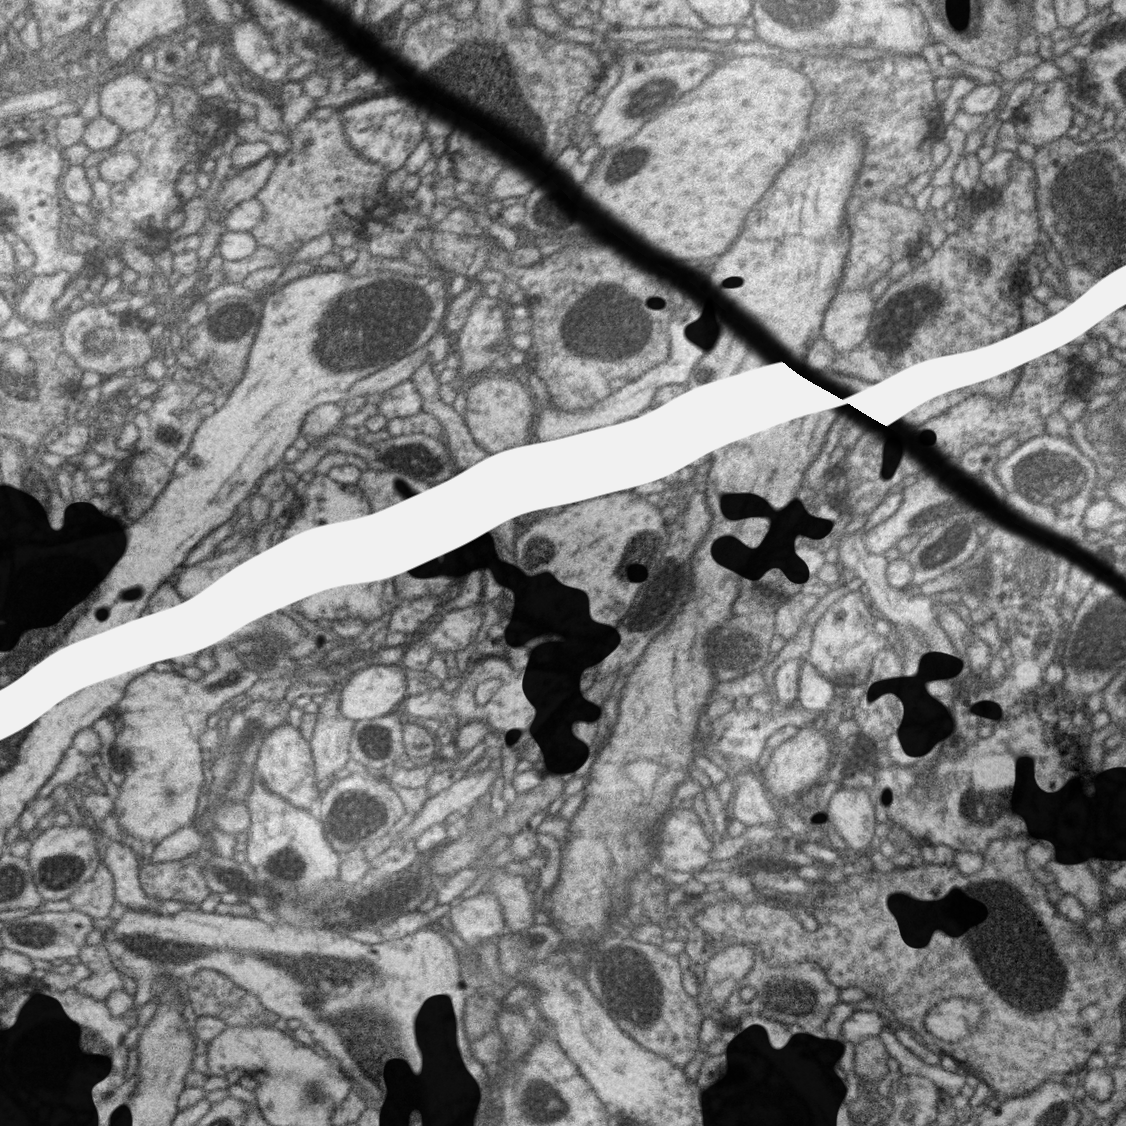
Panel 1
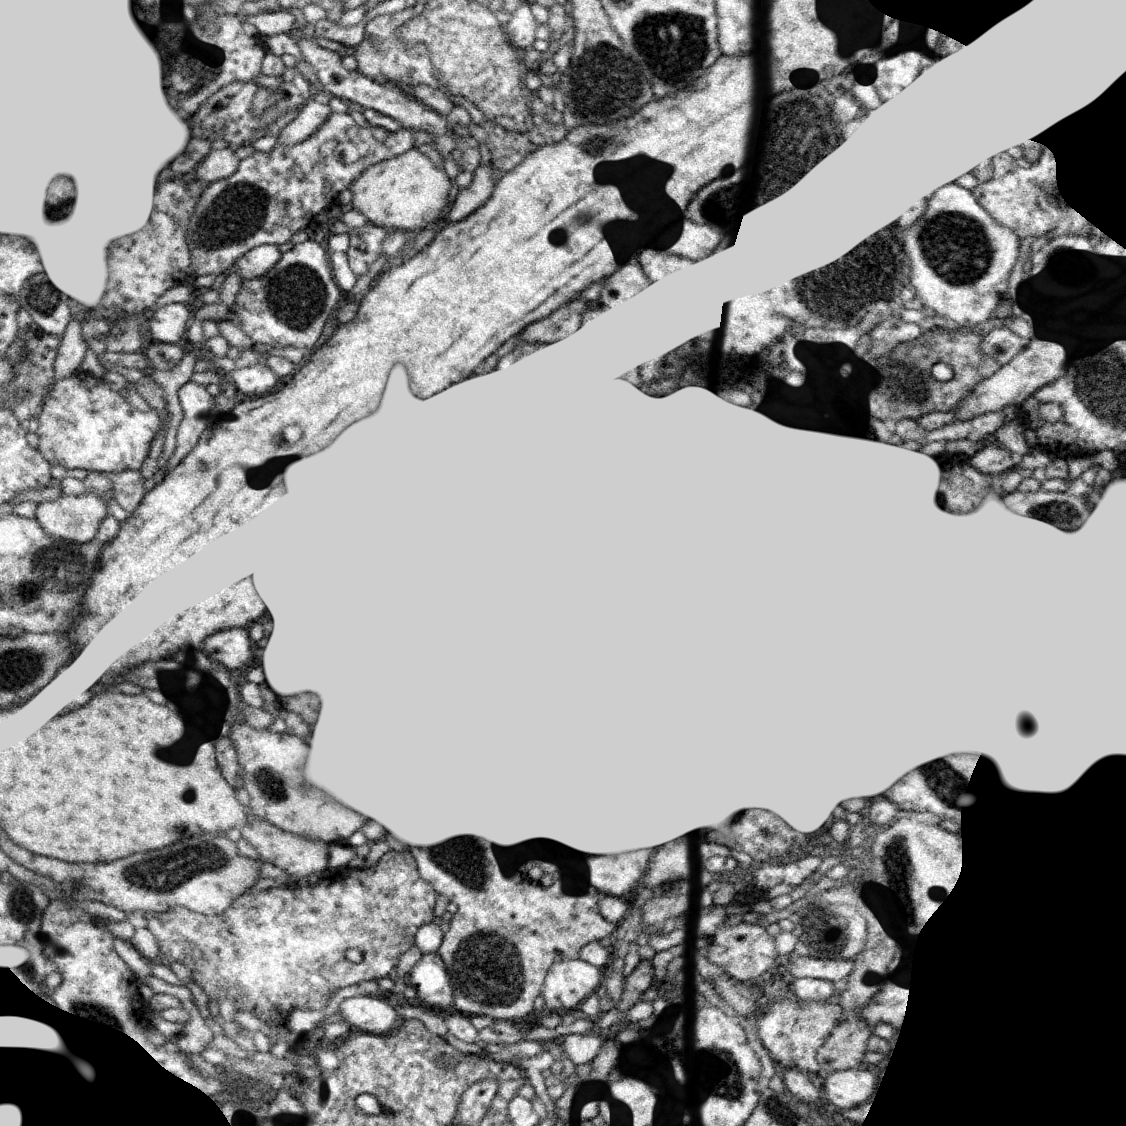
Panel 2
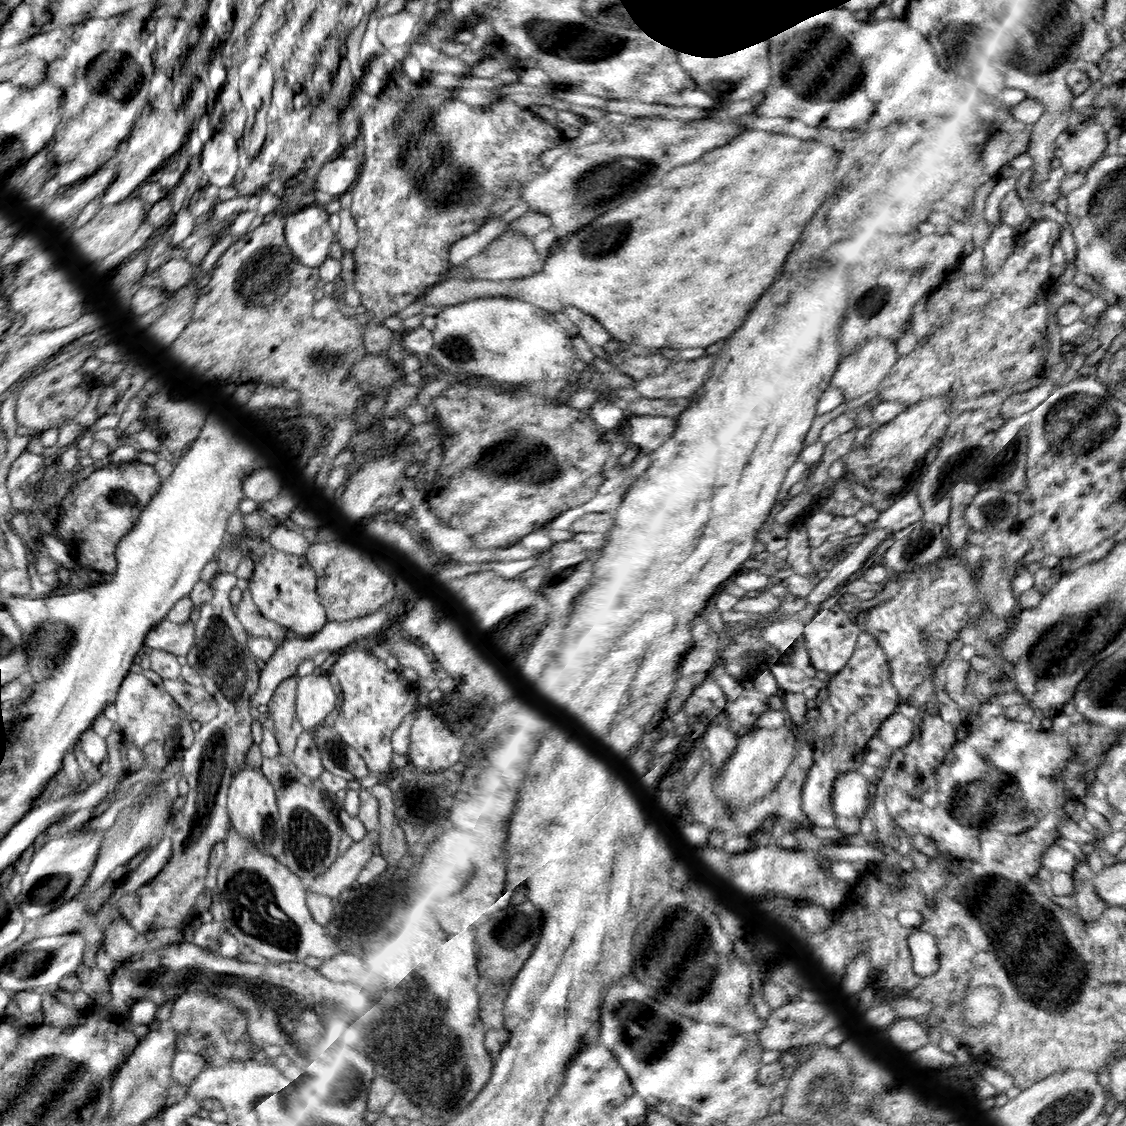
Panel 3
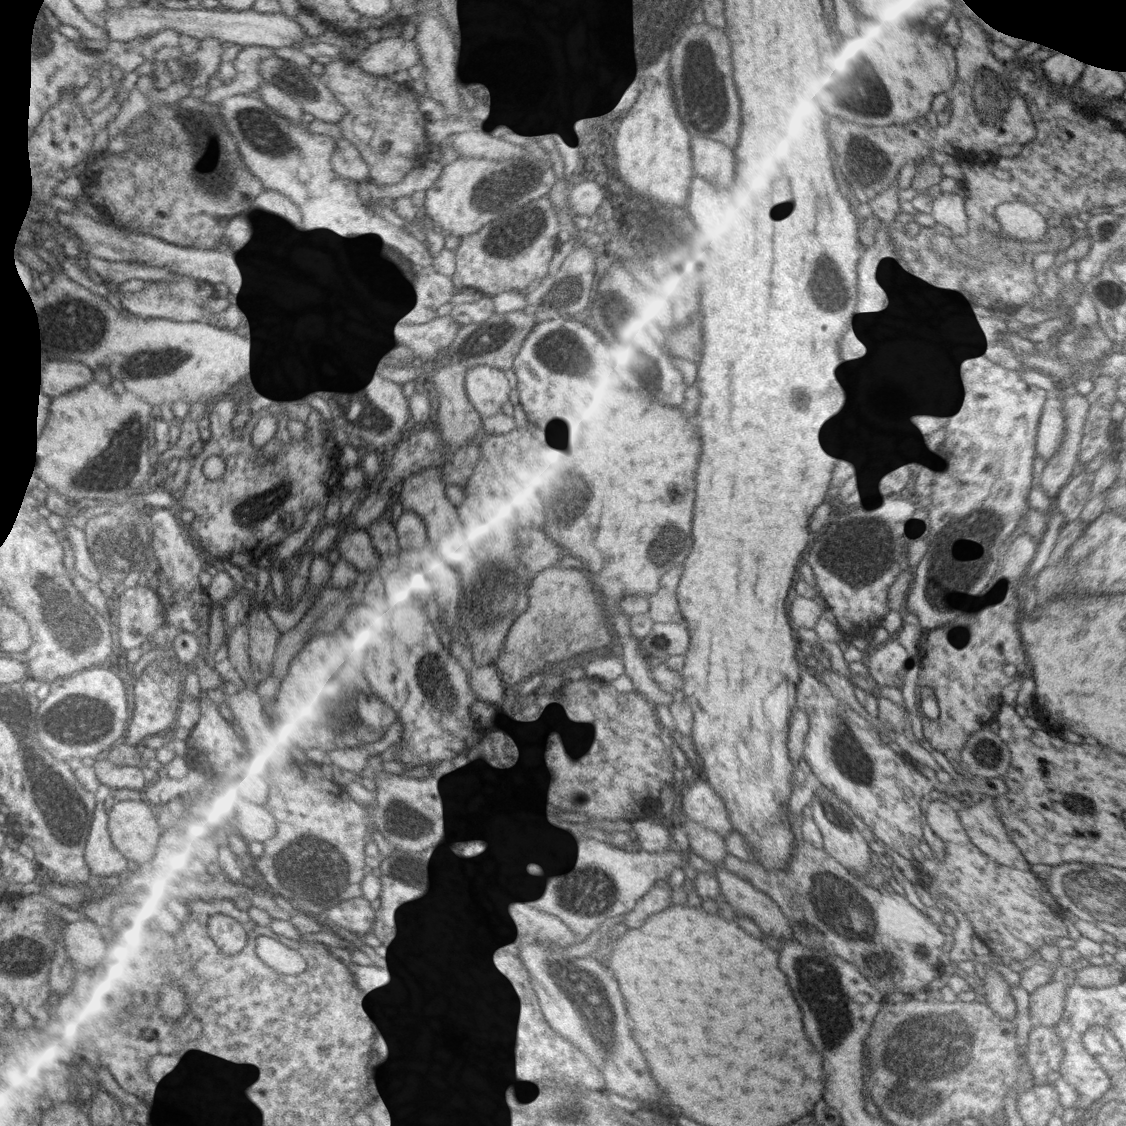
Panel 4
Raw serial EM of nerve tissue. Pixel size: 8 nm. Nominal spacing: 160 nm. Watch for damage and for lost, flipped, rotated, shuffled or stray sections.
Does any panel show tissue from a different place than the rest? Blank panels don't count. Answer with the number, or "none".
none

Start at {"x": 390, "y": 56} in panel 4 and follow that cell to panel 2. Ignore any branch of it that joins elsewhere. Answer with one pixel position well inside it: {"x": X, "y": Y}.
{"x": 991, "y": 458}

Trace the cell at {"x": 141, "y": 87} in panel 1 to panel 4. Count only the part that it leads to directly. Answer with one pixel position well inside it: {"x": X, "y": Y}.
{"x": 134, "y": 826}

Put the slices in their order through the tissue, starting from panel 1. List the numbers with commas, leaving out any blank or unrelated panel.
1, 3, 2, 4

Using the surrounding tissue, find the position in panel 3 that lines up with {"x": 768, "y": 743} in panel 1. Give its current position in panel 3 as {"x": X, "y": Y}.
{"x": 748, "y": 720}

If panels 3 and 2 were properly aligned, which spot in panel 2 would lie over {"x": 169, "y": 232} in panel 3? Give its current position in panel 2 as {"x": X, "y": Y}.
{"x": 574, "y": 1077}

